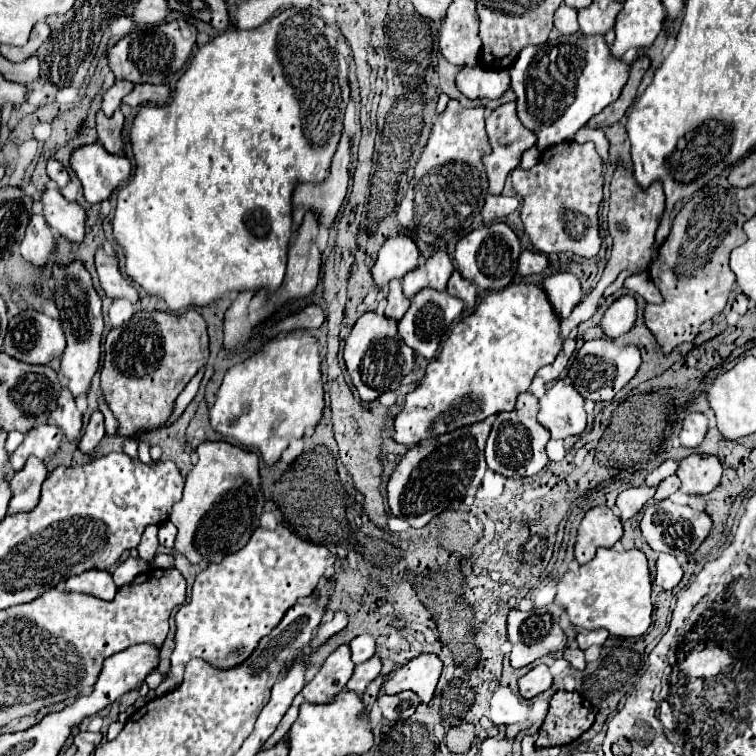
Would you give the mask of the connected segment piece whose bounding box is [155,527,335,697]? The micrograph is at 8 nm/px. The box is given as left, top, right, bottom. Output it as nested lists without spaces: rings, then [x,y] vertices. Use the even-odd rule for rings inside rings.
[[[259,527],[241,551],[227,555],[221,563],[209,565],[197,575],[191,601],[175,615],[177,633],[171,669],[167,679],[155,689],[156,696],[179,686],[183,669],[193,657],[201,657],[217,669],[243,663],[257,647],[259,639],[269,635],[283,619],[285,611],[295,605],[299,597],[313,593],[319,577],[323,577],[325,569],[333,563],[335,555],[327,547],[305,543],[287,527],[277,527],[275,531]]]

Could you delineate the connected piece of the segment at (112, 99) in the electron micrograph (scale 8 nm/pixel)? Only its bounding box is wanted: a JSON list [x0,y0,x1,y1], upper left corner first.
[103,81,133,115]

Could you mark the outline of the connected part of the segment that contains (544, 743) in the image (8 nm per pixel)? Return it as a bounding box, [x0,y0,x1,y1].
[535,691,597,747]

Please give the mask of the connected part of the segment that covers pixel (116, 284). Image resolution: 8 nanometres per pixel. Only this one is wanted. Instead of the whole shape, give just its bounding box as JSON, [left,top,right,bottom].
[95,249,139,303]

